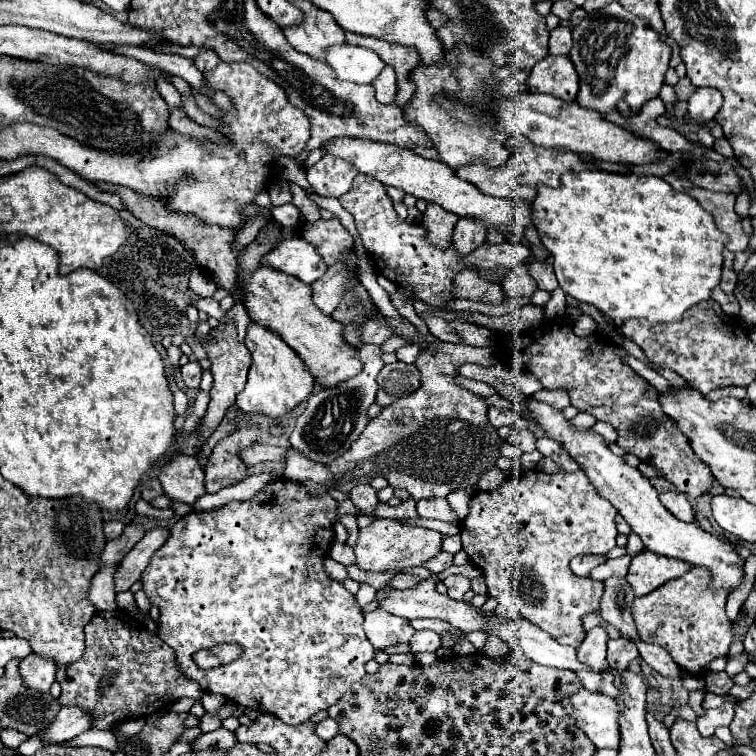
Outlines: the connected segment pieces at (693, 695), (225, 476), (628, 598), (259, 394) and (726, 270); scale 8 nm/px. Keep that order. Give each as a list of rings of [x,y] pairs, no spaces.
[[[700,689],[689,693],[688,704],[696,712],[697,719],[700,718],[705,712],[705,710],[701,707],[701,703],[707,692],[708,691],[704,689]]]
[[[245,425],[243,429],[229,433],[215,445],[209,463],[205,467],[207,493],[217,493],[219,489],[239,483],[241,479],[247,477],[247,465],[239,461],[237,453],[241,449],[255,445],[257,437],[259,437],[259,429]]]
[[[607,577],[603,579],[603,595],[601,595],[601,609],[599,615],[617,627],[627,639],[639,639],[635,633],[635,623],[631,617],[631,603],[635,599],[631,585],[625,577]]]
[[[251,321],[245,335],[245,347],[251,353],[251,367],[245,389],[237,395],[237,407],[241,411],[263,413],[277,419],[311,395],[315,383],[313,375],[305,371],[303,361],[291,347],[287,347],[287,343],[281,341],[281,337],[275,331]]]
[[[723,249],[723,275],[721,275],[721,283],[719,287],[725,291],[725,293],[733,293],[737,285],[737,273],[733,271],[733,253]]]

